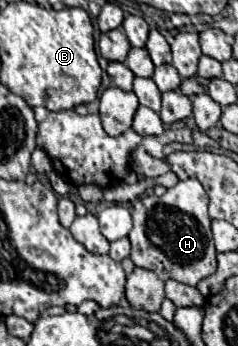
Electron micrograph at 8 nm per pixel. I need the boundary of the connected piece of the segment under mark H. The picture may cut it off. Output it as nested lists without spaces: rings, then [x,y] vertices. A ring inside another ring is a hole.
[[[197,179],[179,181],[167,189],[163,197],[145,195],[133,203],[131,261],[135,267],[153,271],[161,281],[175,279],[185,285],[197,285],[201,279],[217,271],[217,251],[211,235],[211,219],[207,213],[209,195]]]

